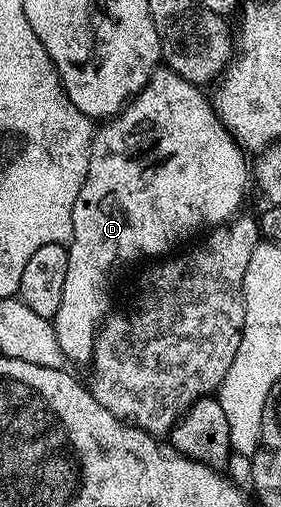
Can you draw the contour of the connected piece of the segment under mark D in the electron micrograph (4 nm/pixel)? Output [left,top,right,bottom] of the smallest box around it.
[54,65,247,364]

